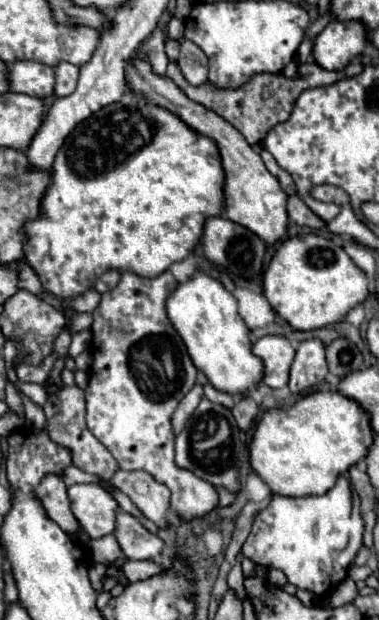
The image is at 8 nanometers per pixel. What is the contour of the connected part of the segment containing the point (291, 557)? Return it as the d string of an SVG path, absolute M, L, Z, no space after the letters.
M343 472L335 486L321 496L273 496L269 506L257 514L253 530L243 544L243 554L257 564L283 570L287 580L297 588L329 596L347 576L349 562L361 546L363 520L357 506L353 508L349 472Z

